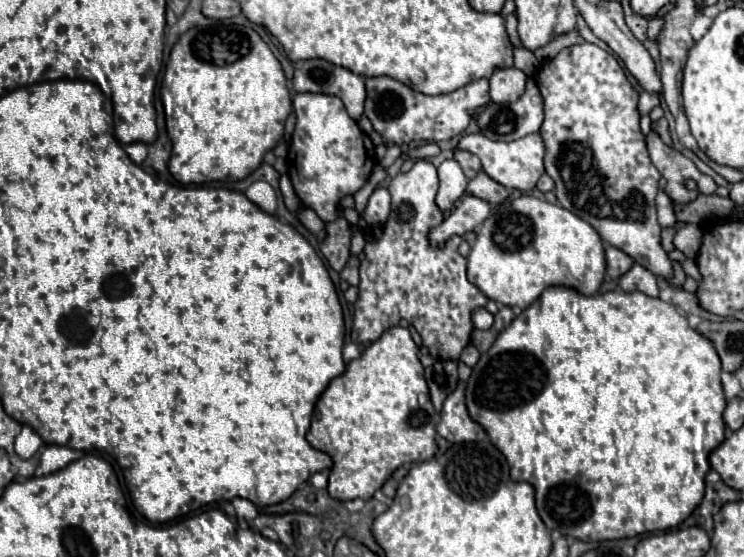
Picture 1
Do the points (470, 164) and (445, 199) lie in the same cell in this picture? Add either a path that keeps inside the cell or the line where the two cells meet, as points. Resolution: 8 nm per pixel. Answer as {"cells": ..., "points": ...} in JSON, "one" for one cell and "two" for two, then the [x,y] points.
{"cells":"two","points":[[453,159],[456,160],[458,164],[460,164],[462,170],[464,171],[464,174],[469,179]]}

